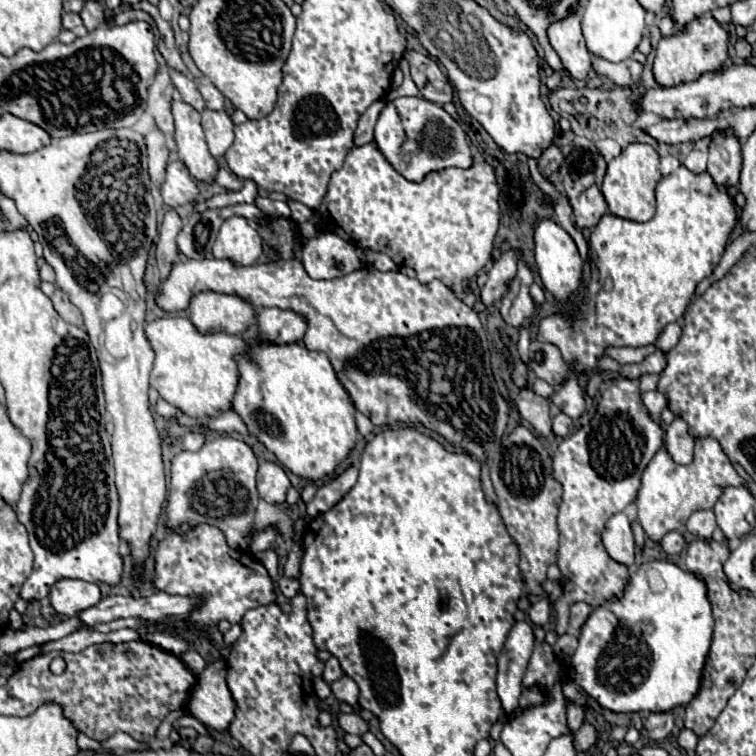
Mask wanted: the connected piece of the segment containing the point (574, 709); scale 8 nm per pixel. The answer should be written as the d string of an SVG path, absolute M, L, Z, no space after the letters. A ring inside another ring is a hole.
M566 701L566 717L568 717L568 727L572 733L576 733L580 729L580 725L584 723L584 711L580 705Z

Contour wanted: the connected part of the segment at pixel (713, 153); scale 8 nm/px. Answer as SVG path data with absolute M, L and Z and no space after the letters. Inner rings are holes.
M728 133L714 135L708 151L708 173L716 185L738 185L740 165L740 141Z

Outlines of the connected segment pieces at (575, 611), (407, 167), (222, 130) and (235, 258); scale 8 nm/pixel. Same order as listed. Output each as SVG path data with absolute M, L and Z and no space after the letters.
M572 603L570 605L570 627L578 631L584 625L590 611L592 611L592 607L588 603Z
M398 97L386 103L374 129L374 141L392 167L408 181L422 181L426 173L440 171L444 167L472 165L472 153L462 125L454 121L440 105L422 97Z
M204 109L202 113L202 127L206 133L206 143L210 147L212 157L222 161L224 153L230 149L234 141L234 123L224 111Z
M230 217L222 223L212 253L216 259L228 259L234 265L254 265L262 255L262 237L248 219Z

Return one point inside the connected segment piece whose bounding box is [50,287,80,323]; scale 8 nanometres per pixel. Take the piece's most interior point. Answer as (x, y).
(59, 299)

